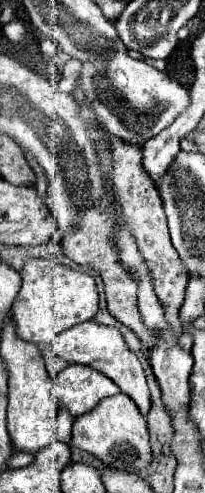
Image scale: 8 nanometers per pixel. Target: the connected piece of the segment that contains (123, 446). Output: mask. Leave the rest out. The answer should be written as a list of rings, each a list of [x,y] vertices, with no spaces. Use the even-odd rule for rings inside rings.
[[[127,394],[103,398],[103,402],[95,406],[95,410],[89,410],[87,414],[75,418],[69,446],[85,450],[95,458],[99,458],[101,462],[125,472],[139,472],[151,460],[147,420],[141,416],[135,402],[127,398]]]

